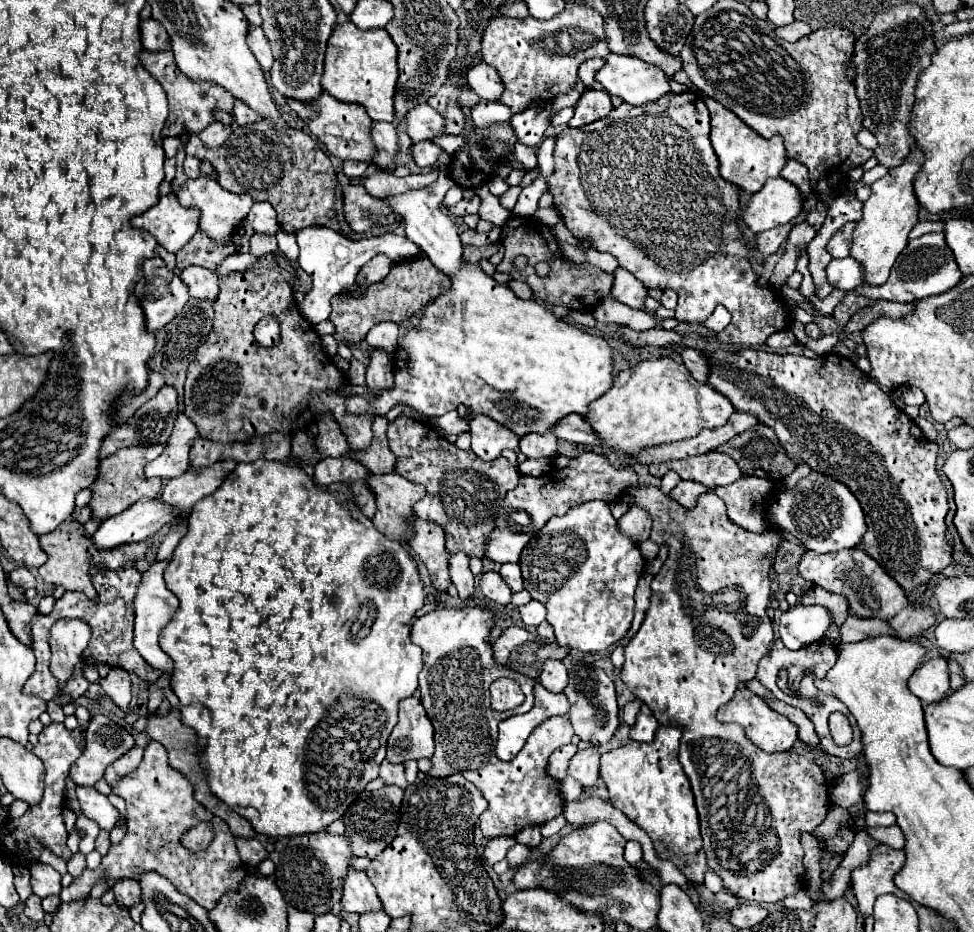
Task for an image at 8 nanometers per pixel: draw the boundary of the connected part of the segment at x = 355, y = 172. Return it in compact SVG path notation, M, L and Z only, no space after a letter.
M345 161L343 165L343 173L353 181L365 177L365 171L367 171L367 163L361 163L361 161Z

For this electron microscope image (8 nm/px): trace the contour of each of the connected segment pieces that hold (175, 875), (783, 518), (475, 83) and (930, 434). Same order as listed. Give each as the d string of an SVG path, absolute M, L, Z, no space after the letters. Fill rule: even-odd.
M151 741L145 747L141 767L137 767L137 771L133 771L129 779L113 787L113 793L121 795L127 801L127 833L121 839L121 843L109 849L99 869L85 869L85 873L79 879L75 879L69 887L61 889L61 901L85 899L95 881L103 875L107 875L109 887L113 887L113 883L119 879L139 879L139 873L143 871L157 871L163 877L167 877L181 893L195 899L201 907L213 909L217 905L217 899L225 891L237 889L237 883L241 883L241 879L247 875L243 871L243 863L237 853L235 837L231 835L229 825L223 819L217 819L213 813L209 813L201 803L193 799L193 785L185 775L181 775L177 769L169 765L167 751L161 743ZM203 819L213 821L215 841L207 847L207 851L201 853L193 853L181 847L179 839L183 831L187 831Z
M809 473L793 491L781 491L773 499L773 529L775 525L817 553L857 547L867 531L865 515L855 495L843 483L821 473Z
M487 63L475 65L467 73L467 83L481 99L487 99L487 101L497 101L497 95L501 95L503 91L503 83L497 71Z
M918 416L914 421L917 423L917 426L921 429L921 431L923 431L923 434L927 437L927 439L930 441L935 441L935 439L937 439L937 430L930 421L920 416Z

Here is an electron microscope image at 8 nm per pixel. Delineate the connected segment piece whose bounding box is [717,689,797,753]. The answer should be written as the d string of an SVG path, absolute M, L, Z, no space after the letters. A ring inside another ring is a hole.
M739 689L733 699L729 703L725 703L719 711L717 711L717 719L723 723L739 723L745 729L745 735L749 741L753 741L757 747L761 747L767 753L775 753L775 751L789 751L795 741L797 741L797 725L791 723L787 717L783 717L781 713L773 711L763 699L759 699L757 695L753 695L747 689Z

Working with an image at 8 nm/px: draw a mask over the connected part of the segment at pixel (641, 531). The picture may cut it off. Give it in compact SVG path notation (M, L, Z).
M629 507L629 511L617 521L619 531L633 539L633 543L641 545L643 541L649 539L649 531L651 531L651 523L649 523L649 515L645 515L645 511L641 511L641 507Z

